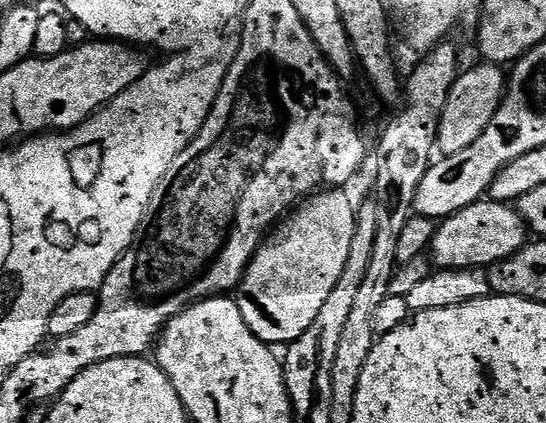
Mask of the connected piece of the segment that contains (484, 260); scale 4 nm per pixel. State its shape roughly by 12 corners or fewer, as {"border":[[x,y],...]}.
{"border":[[481,199],[439,222],[442,269],[487,267],[530,233],[511,204]]}

